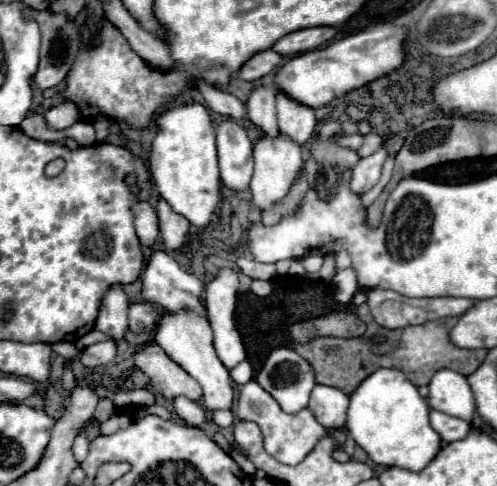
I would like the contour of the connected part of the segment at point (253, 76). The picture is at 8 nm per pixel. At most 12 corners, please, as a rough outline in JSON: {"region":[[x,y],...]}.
{"region":[[272,49],[252,55],[238,71],[242,81],[270,73],[280,55]]}

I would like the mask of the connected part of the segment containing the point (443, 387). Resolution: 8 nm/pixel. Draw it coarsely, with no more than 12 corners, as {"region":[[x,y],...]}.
{"region":[[452,369],[434,373],[428,405],[472,421],[474,395]]}

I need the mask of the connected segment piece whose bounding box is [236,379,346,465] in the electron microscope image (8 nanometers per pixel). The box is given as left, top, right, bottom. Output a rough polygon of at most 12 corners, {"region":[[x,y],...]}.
{"region":[[254,379],[236,415],[260,427],[264,449],[298,465],[322,437],[344,447],[346,429],[322,427],[308,409],[288,415]]}

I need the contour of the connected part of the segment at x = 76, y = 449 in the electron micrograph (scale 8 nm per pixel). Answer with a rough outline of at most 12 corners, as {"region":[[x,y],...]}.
{"region":[[76,435],[72,443],[72,453],[78,463],[88,455],[86,437]]}

